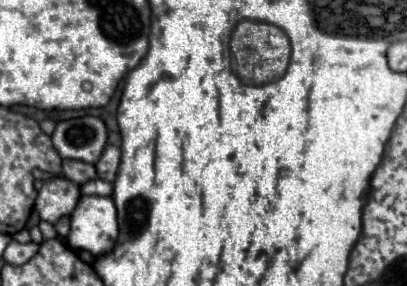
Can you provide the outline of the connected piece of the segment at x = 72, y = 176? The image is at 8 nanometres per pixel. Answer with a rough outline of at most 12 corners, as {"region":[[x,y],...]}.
{"region":[[62,159],[62,173],[78,185],[98,177],[94,165]]}

